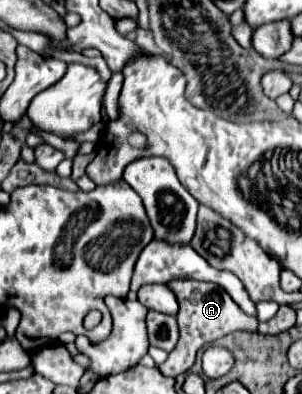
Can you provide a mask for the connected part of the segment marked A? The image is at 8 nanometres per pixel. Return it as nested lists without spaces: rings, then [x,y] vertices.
[[[171,281],[169,289],[175,293],[179,301],[179,313],[177,313],[177,323],[179,323],[179,343],[175,349],[169,353],[167,361],[159,365],[159,371],[167,377],[177,377],[185,373],[193,363],[195,355],[201,347],[211,345],[213,341],[233,333],[233,331],[251,331],[251,317],[245,315],[237,303],[215,283],[203,283],[203,281]]]

